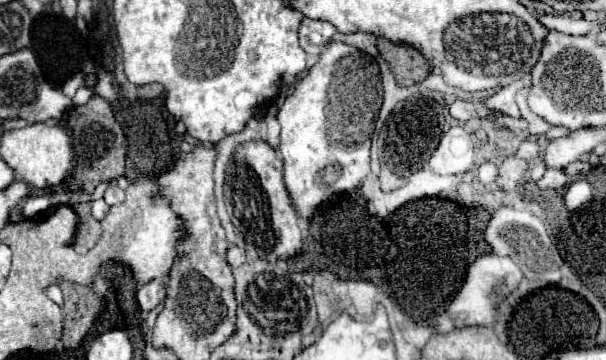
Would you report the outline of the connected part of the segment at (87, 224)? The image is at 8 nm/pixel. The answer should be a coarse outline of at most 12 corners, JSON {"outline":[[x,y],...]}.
{"outline":[[91,204],[75,208],[79,228],[73,242],[75,252],[89,252],[101,236],[99,222],[89,214]]}

